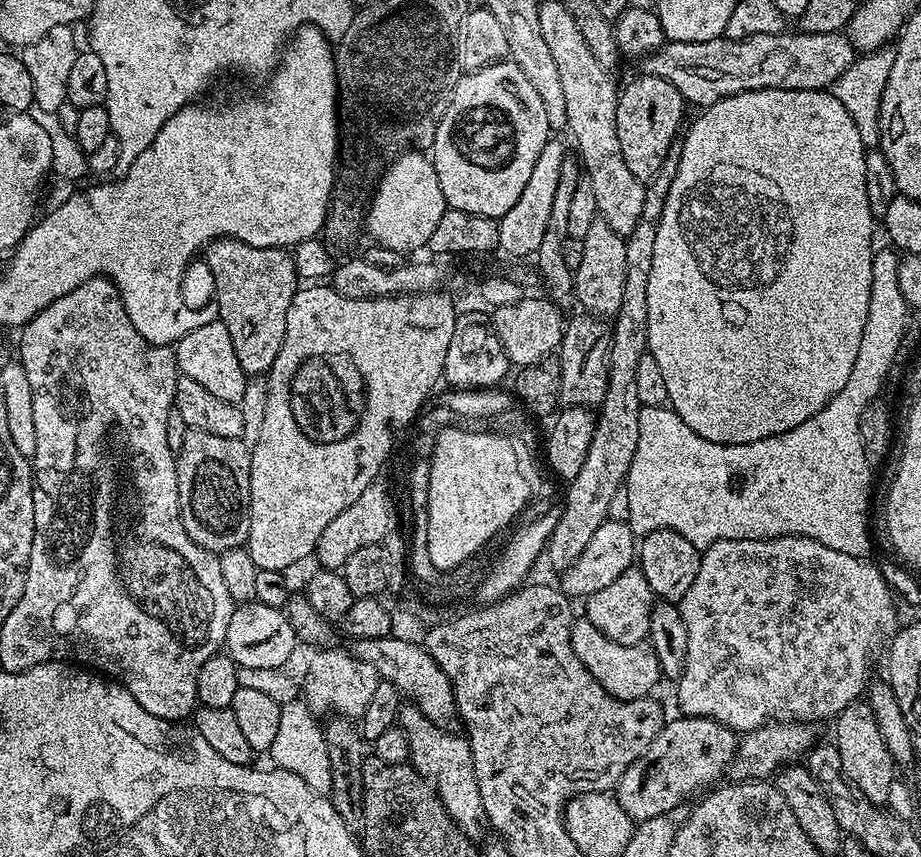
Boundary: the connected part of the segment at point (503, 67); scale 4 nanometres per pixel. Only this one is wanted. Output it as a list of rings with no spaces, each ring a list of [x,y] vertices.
[[[505,58],[498,64],[461,77],[455,81],[444,116],[434,134],[430,159],[438,174],[438,186],[442,186],[447,207],[499,220],[510,206],[514,206],[514,202],[518,202],[530,173],[534,171],[534,162],[538,162],[538,154],[542,154],[542,146],[546,146],[550,138],[550,125],[542,98],[538,98],[538,90],[534,90],[526,74],[522,74],[511,59]]]

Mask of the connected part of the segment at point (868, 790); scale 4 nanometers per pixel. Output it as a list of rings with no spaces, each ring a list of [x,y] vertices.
[[[857,702],[846,705],[840,715],[835,717],[834,724],[836,724],[836,737],[834,743],[836,749],[842,754],[842,766],[844,767],[844,774],[848,777],[851,784],[856,784],[862,790],[862,794],[866,794],[866,798],[870,798],[870,802],[879,804],[881,806],[887,805],[890,798],[890,782],[897,779],[898,765],[893,760],[890,750],[886,748],[886,741],[882,738],[882,730],[878,728],[878,722],[874,716],[874,710],[867,702]]]

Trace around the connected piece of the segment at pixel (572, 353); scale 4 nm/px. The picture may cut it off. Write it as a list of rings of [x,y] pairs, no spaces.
[[[579,314],[564,325],[564,337],[560,340],[560,404],[574,408],[591,409],[604,400],[608,385],[608,351],[612,345],[612,333],[603,319],[591,314]]]

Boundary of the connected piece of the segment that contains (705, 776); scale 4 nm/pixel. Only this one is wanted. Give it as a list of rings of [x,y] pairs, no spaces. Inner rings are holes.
[[[701,716],[677,717],[665,723],[654,742],[622,774],[614,789],[616,801],[634,822],[658,818],[663,812],[675,813],[679,804],[687,805],[699,788],[711,789],[719,781],[716,779],[732,767],[738,743],[733,729]]]

